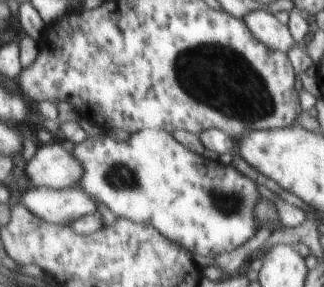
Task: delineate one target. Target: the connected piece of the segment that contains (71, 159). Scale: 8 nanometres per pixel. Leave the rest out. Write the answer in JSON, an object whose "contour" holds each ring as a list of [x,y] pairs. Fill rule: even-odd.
{"contour":[[[55,139],[36,149],[29,163],[21,163],[21,172],[27,174],[31,186],[59,190],[76,186],[83,169],[76,157]]]}

